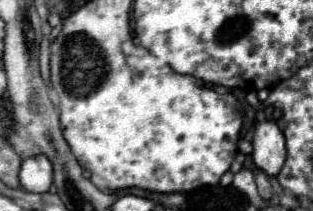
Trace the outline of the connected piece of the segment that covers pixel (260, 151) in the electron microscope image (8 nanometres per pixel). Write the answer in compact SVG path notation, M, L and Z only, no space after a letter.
M262 119L256 123L252 147L256 167L266 171L268 175L278 175L286 159L286 147L284 147L284 135L274 121Z

